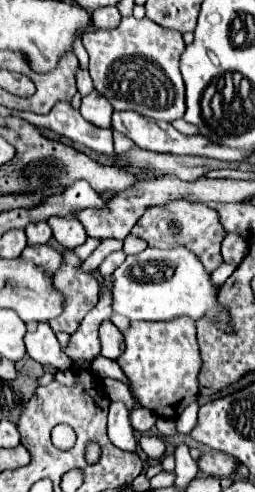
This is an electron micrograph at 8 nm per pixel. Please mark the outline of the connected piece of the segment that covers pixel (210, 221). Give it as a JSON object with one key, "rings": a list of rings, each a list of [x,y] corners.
{"rings":[[[180,199],[180,201],[166,203],[166,205],[148,207],[142,213],[142,217],[138,219],[138,223],[132,227],[132,235],[144,239],[148,243],[148,247],[170,249],[176,245],[184,245],[186,249],[192,249],[192,253],[196,253],[200,257],[200,261],[204,263],[208,273],[212,273],[222,263],[220,245],[226,237],[226,231],[220,223],[216,209],[212,209],[204,203],[190,203],[190,201]]]}

